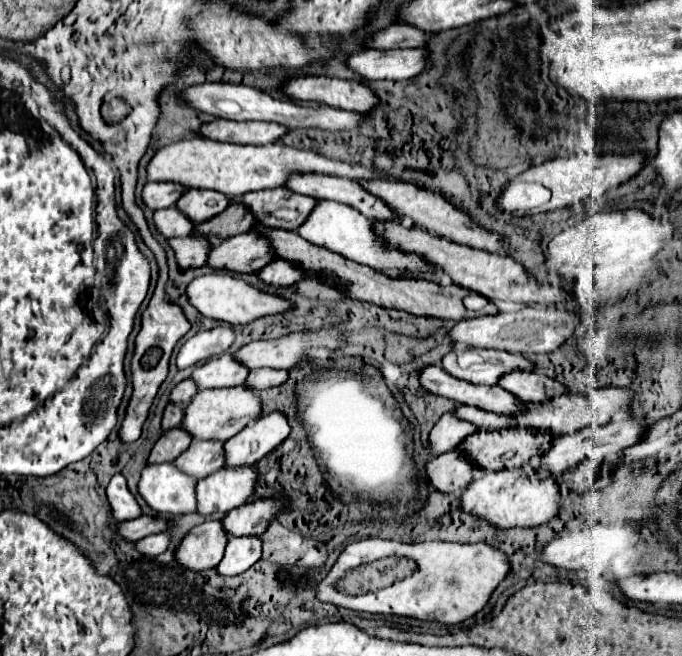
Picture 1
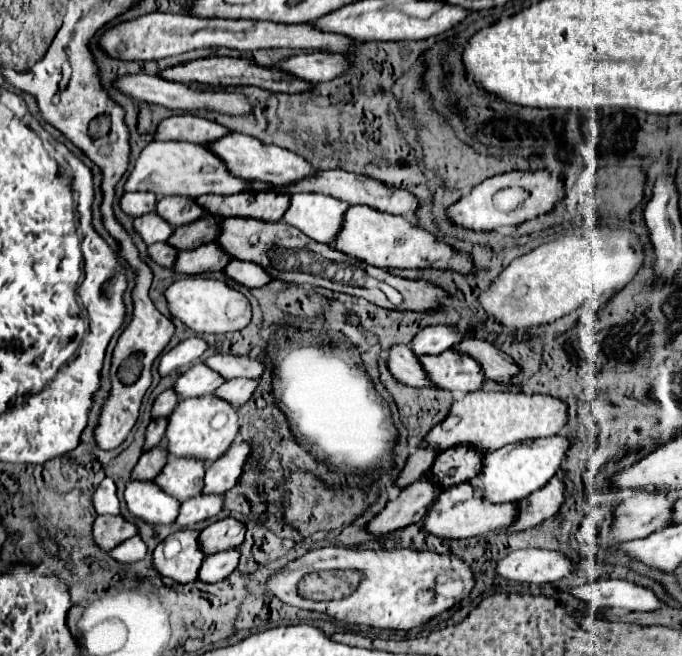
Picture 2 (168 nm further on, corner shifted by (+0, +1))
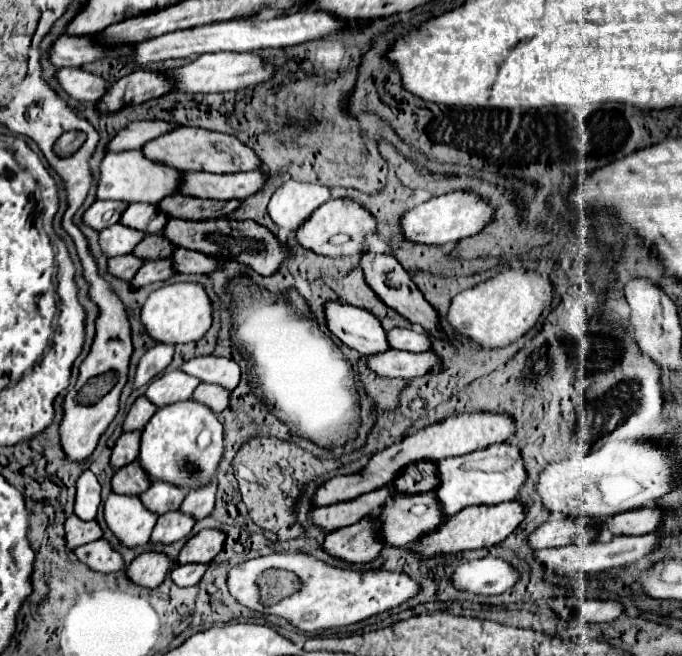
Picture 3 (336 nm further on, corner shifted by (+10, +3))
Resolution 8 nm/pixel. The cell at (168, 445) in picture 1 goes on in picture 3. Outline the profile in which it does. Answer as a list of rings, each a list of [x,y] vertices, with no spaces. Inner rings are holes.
[[[137,460],[133,464],[127,464],[125,468],[119,468],[111,480],[113,492],[115,494],[125,494],[125,496],[141,496],[149,488],[151,480],[137,468]]]

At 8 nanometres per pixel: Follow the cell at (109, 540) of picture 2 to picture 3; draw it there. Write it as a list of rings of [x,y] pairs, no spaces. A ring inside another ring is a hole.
[[[75,514],[65,520],[65,540],[67,540],[67,548],[71,548],[71,550],[75,550],[81,544],[99,540],[101,534],[103,532],[95,520],[83,522]]]

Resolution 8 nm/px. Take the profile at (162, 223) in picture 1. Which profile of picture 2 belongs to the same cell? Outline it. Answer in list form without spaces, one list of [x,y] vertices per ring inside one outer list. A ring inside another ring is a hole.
[[[157,212],[145,214],[135,218],[135,228],[137,232],[143,236],[143,240],[147,244],[155,244],[155,242],[167,242],[167,238],[171,236],[171,232],[175,230],[165,218],[161,218]]]

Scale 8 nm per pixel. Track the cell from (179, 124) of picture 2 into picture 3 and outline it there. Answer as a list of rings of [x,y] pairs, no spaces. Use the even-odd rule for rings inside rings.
[[[143,120],[143,122],[131,122],[123,130],[115,134],[113,140],[107,144],[107,152],[125,152],[125,150],[139,150],[141,144],[147,140],[153,140],[153,136],[161,136],[161,132],[177,128],[175,124],[163,122],[163,120]]]

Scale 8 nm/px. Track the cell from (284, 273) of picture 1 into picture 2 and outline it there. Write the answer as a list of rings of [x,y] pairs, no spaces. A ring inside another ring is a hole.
[[[233,260],[231,264],[227,264],[225,274],[229,278],[233,278],[235,282],[247,286],[247,288],[261,288],[261,286],[265,286],[265,284],[271,282],[271,276],[263,268],[255,266],[255,262]]]

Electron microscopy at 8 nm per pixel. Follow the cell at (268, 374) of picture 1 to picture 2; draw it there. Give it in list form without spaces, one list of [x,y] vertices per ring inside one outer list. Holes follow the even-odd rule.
[[[233,378],[227,380],[217,394],[227,398],[229,402],[235,402],[235,406],[241,406],[249,400],[249,396],[255,392],[255,388],[259,386],[259,378]]]

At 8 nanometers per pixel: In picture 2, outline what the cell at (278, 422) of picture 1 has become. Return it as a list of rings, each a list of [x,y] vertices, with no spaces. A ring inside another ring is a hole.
[[[235,440],[231,450],[227,450],[227,454],[217,458],[207,468],[203,492],[225,494],[227,490],[231,490],[235,486],[235,482],[239,480],[239,476],[243,472],[243,466],[247,464],[251,452],[253,452],[253,442]]]

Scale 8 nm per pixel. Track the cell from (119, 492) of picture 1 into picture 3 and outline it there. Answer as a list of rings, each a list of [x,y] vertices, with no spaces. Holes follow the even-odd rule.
[[[85,470],[77,480],[77,496],[75,496],[75,514],[81,520],[93,520],[101,502],[101,486],[91,470]]]

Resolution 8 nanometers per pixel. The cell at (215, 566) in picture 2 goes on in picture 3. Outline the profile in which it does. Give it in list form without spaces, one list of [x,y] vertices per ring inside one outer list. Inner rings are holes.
[[[177,564],[177,568],[173,568],[171,572],[171,580],[177,586],[195,586],[201,580],[201,572],[205,572],[205,564],[187,564],[181,566]]]

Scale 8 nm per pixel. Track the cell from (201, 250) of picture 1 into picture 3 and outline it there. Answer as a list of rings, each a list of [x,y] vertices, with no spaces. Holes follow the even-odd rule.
[[[125,254],[125,256],[117,256],[113,260],[107,260],[107,272],[119,280],[131,280],[141,264],[143,264],[143,260],[137,260],[137,256]]]

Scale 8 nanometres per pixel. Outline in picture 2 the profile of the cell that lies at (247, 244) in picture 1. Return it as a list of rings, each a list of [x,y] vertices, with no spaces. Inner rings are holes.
[[[215,242],[203,244],[195,250],[183,250],[179,254],[179,262],[175,264],[177,272],[183,274],[203,274],[203,272],[215,272],[223,270],[233,258]]]

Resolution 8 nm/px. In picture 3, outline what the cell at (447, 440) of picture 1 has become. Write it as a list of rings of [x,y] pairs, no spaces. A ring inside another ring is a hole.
[[[385,486],[375,492],[367,492],[365,496],[359,496],[357,500],[349,500],[349,502],[325,506],[325,508],[313,508],[309,512],[309,520],[313,526],[317,526],[325,534],[329,534],[337,528],[345,528],[349,524],[359,522],[363,516],[377,512],[377,508],[381,508],[381,504],[391,500],[391,494],[393,494],[393,490],[389,486]]]

